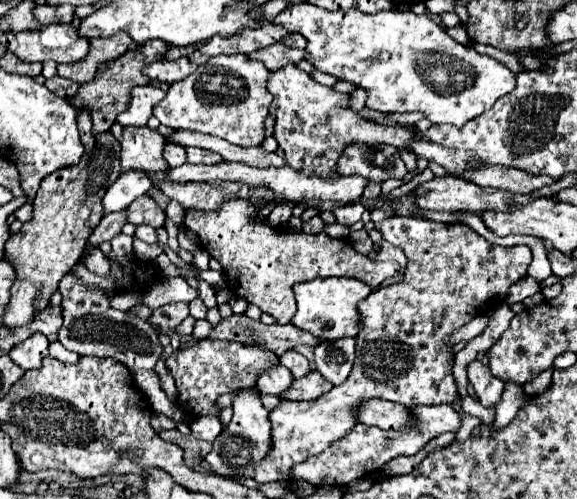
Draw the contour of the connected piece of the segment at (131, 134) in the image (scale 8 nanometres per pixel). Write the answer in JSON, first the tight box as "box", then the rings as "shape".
{"box":[121,127,165,171],"shape":[[[123,127],[121,139],[121,167],[125,171],[165,171],[163,159],[165,137],[149,127]]]}

